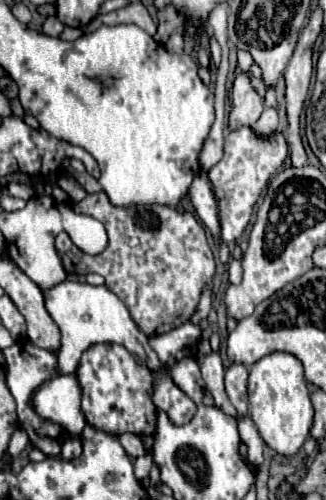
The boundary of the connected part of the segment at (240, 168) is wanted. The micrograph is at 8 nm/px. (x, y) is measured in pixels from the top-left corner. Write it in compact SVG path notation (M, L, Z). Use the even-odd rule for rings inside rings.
M237 128L229 132L229 136L225 138L225 154L217 162L217 166L213 166L213 170L209 172L209 180L219 188L217 200L219 200L221 236L227 244L237 242L237 238L241 238L243 230L249 224L253 204L257 202L261 190L267 186L271 174L277 172L277 168L281 168L285 158L287 158L287 142L281 134L273 134L261 140L251 132L251 128Z

